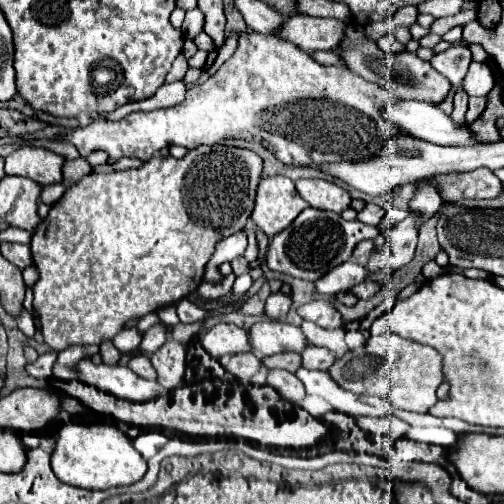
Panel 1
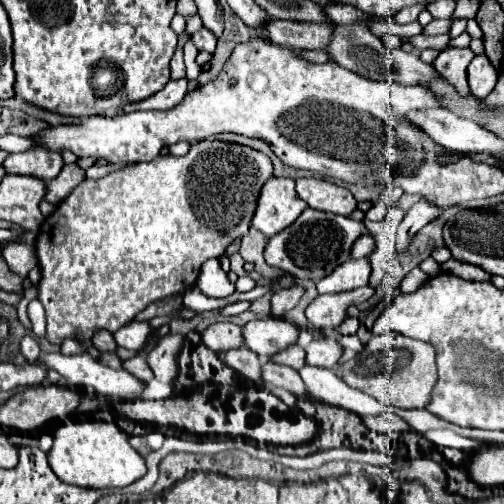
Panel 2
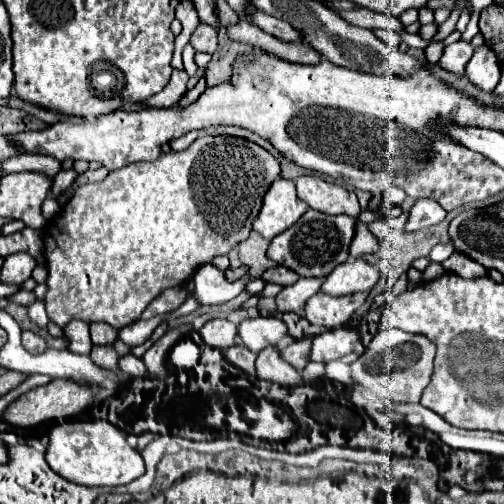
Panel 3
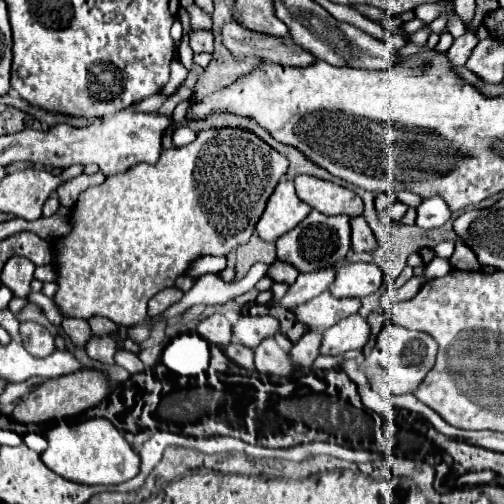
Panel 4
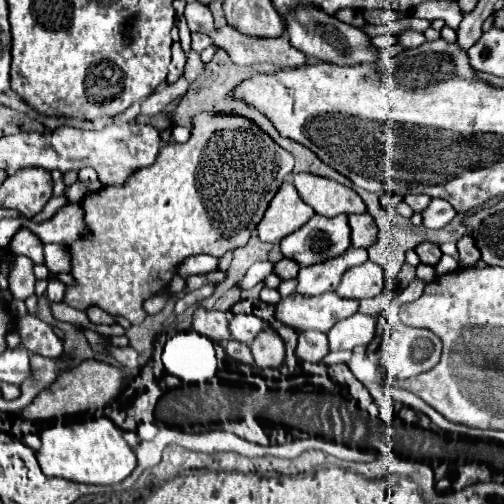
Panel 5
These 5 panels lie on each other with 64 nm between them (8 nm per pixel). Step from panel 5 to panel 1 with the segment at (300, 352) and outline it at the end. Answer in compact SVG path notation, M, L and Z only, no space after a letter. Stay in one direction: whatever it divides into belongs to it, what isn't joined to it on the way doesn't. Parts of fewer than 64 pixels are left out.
M284 352L284 354L276 354L276 356L266 356L262 360L262 364L272 370L272 368L282 368L288 372L296 372L300 368L300 354L296 352Z

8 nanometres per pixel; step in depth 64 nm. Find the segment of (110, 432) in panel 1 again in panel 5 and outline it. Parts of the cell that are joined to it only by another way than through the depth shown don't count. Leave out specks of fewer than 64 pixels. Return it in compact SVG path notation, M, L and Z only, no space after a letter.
M108 418L76 422L70 426L58 424L40 434L42 448L36 458L46 476L58 476L82 484L118 484L136 468L136 454L122 438L122 430Z

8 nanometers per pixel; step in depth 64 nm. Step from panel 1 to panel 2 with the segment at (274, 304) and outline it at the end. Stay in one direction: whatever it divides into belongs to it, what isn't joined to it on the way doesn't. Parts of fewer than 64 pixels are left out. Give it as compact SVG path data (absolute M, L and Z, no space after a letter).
M292 286L288 290L284 290L284 288L276 290L272 294L272 300L270 300L270 304L272 304L272 310L270 310L272 316L280 320L286 312L290 312L298 304L298 300L300 300L302 294L304 294L304 290L300 286Z

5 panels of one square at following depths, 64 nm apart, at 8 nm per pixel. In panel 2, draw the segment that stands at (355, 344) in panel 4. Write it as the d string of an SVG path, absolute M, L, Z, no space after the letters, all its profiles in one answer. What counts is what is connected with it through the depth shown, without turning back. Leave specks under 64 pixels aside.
M314 340L304 350L306 350L306 364L320 368L332 368L334 364L338 364L342 354L342 348L336 340Z

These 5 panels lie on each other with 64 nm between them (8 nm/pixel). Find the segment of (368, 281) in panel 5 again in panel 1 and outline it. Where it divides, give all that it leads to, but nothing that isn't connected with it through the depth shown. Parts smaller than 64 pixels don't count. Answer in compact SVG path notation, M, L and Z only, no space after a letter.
M354 260L340 264L340 268L332 268L330 272L326 272L320 280L314 282L316 290L320 294L330 294L334 296L336 292L342 290L350 290L356 284L360 284L366 278L366 268L362 264L356 264Z

